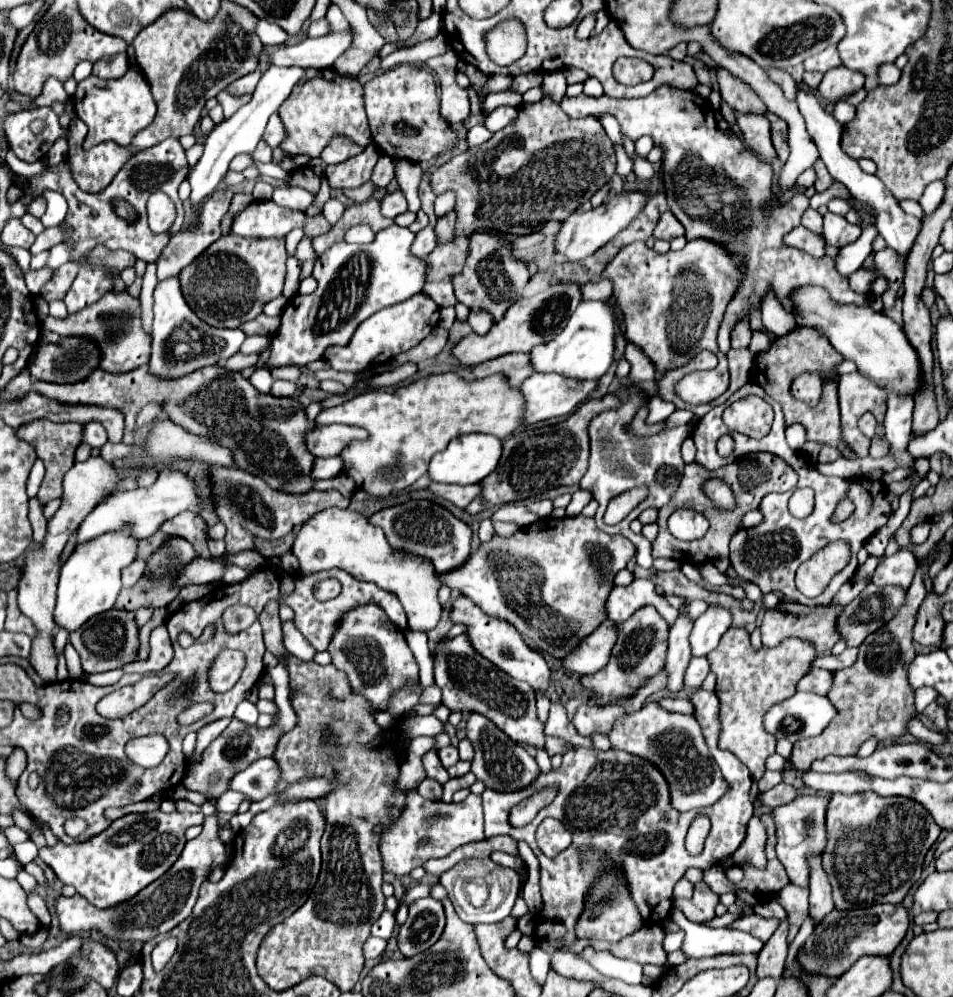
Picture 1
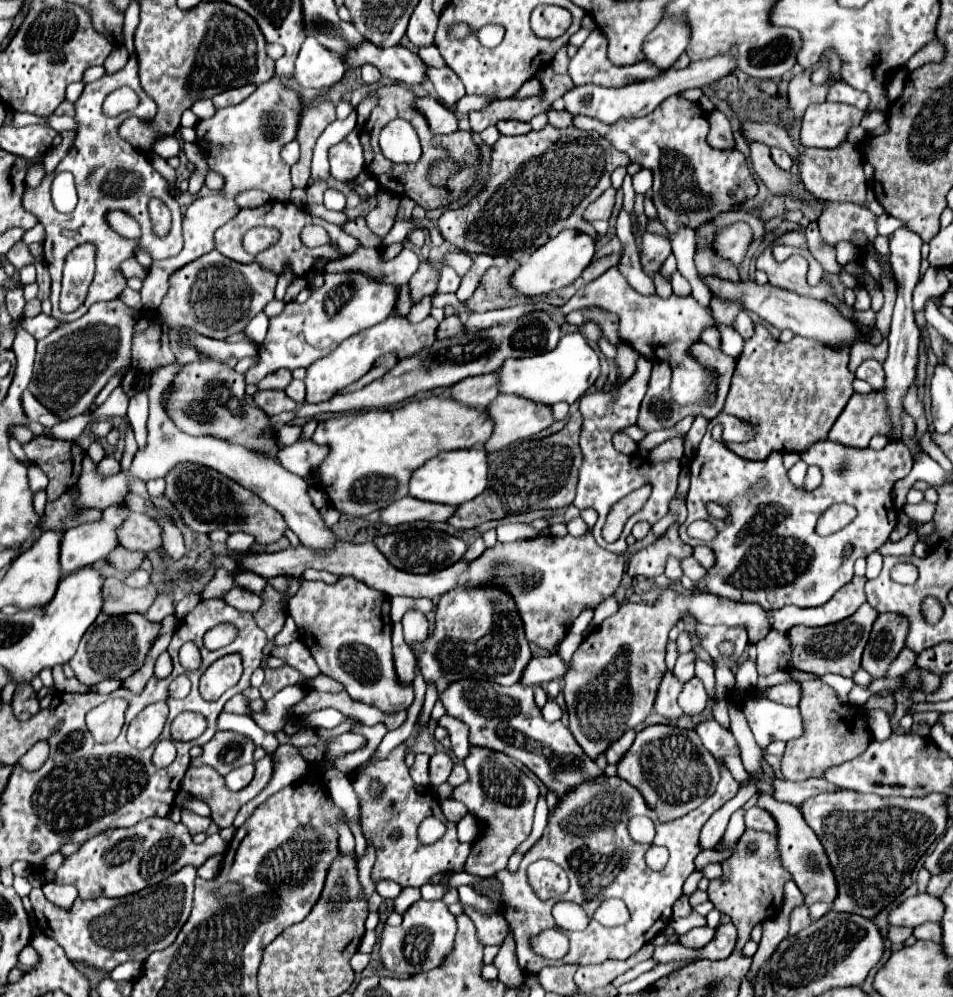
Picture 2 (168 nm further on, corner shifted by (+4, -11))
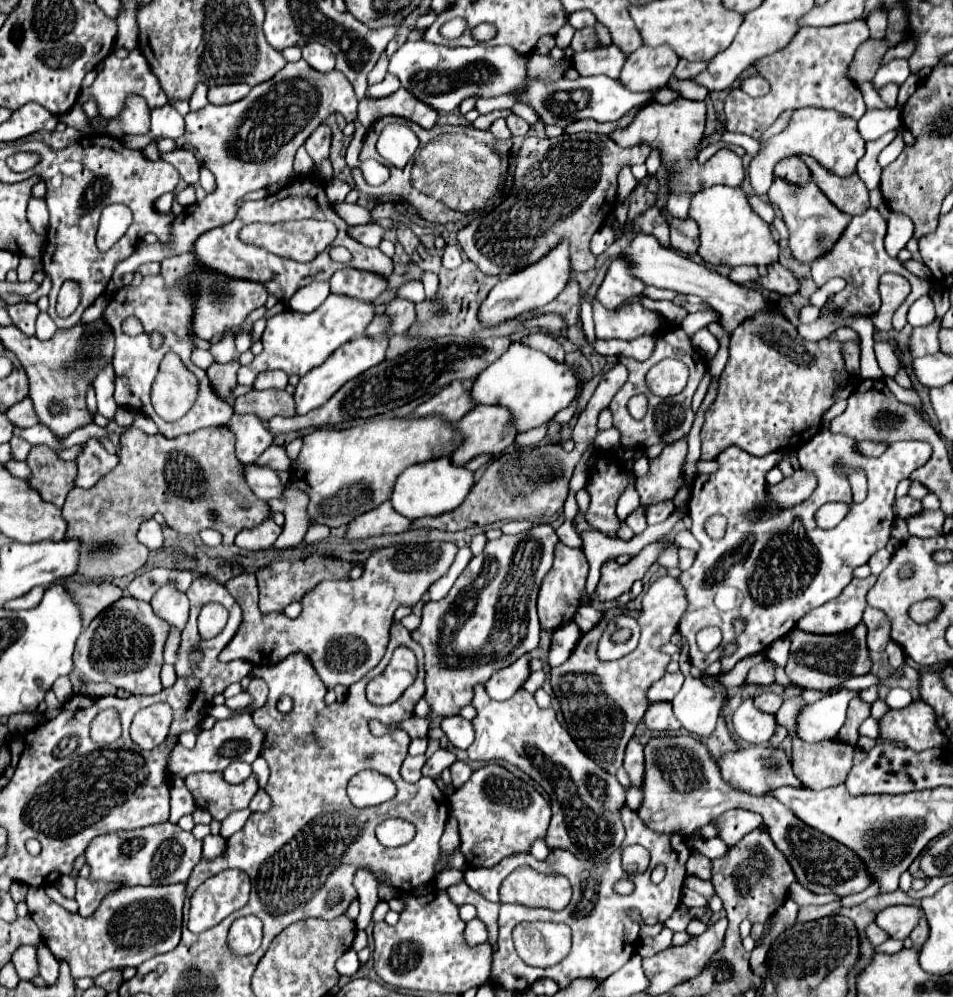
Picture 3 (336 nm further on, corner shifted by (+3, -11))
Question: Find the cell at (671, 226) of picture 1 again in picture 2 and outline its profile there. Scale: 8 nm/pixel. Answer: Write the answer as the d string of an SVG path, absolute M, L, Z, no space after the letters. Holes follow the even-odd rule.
M646 232L646 234L642 236L640 248L642 248L640 264L642 264L642 270L644 270L648 276L660 272L660 266L664 264L664 260L666 260L666 258L670 256L670 252L672 252L668 238L658 236L658 234L650 234L650 232Z

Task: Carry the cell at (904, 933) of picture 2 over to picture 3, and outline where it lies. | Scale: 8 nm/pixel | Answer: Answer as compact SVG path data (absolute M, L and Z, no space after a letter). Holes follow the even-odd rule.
M869 924L869 926L867 926L867 938L869 938L875 946L883 944L885 940L889 940L889 936L885 936L885 930L881 930L877 924Z

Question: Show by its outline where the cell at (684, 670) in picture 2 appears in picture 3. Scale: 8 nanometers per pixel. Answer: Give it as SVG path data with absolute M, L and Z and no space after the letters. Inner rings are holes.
M675 672L675 674L665 674L661 680L657 680L649 692L647 692L647 698L649 702L659 702L659 700L673 700L673 696L681 690L681 684L683 684L685 676L683 672Z

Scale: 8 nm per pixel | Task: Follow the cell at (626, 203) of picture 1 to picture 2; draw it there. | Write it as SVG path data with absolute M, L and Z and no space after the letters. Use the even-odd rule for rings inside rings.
M562 230L558 236L542 244L534 254L530 254L526 262L518 264L518 270L514 270L514 274L510 276L510 286L518 294L528 296L528 298L536 298L552 290L564 288L572 284L582 274L582 270L590 264L594 256L594 246L596 242L586 234L576 234L574 230Z

